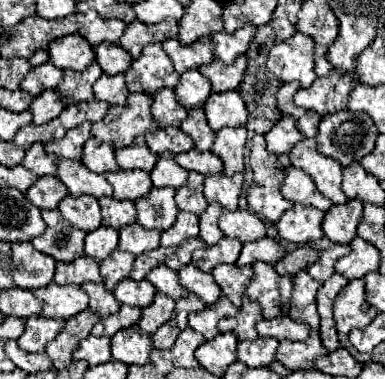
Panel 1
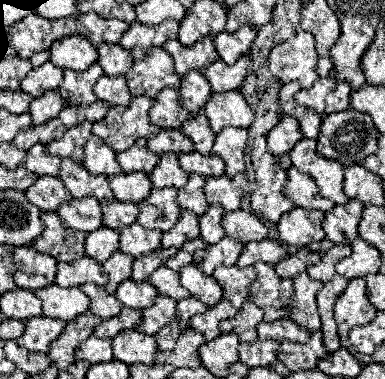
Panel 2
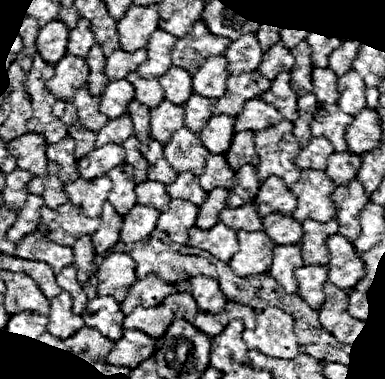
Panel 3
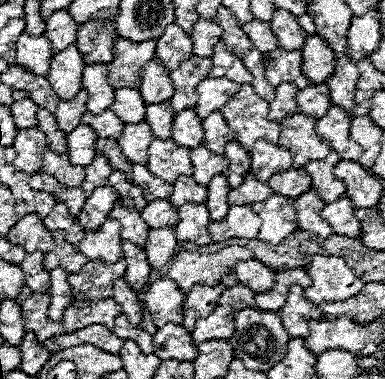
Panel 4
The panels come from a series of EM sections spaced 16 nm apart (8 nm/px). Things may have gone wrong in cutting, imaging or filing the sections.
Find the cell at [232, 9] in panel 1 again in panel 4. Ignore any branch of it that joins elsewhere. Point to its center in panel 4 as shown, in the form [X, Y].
[374, 233]

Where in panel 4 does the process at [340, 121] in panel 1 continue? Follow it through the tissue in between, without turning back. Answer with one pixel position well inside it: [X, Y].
[260, 341]

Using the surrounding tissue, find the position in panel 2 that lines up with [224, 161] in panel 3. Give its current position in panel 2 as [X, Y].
[154, 171]

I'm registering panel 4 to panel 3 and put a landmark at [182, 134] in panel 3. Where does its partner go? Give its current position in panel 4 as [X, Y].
[158, 145]

